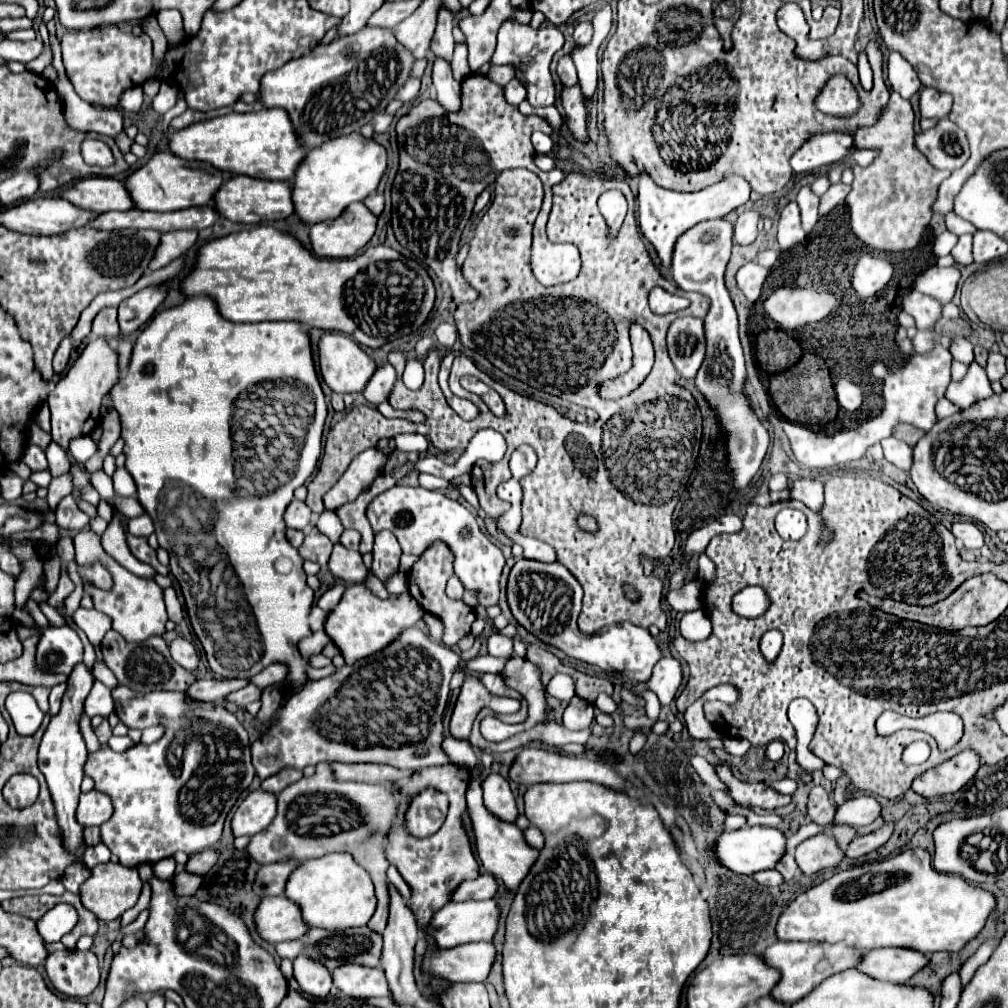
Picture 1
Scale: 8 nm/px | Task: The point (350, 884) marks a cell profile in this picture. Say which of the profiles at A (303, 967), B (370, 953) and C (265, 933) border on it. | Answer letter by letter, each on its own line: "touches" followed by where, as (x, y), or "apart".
A: apart
B: touches (338, 929)
C: touches (299, 909)

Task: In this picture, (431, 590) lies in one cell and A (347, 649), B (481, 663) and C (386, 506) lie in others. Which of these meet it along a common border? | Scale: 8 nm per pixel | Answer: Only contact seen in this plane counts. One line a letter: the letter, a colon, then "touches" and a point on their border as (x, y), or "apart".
A: touches (416, 600)
B: apart
C: touches (448, 548)

